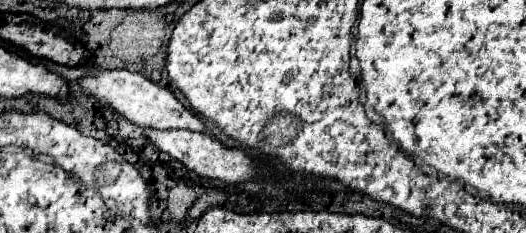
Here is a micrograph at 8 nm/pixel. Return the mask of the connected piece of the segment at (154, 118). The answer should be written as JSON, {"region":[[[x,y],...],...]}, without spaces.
{"region":[[[92,70],[92,76],[82,78],[80,88],[84,88],[88,94],[96,96],[104,106],[114,108],[122,116],[126,116],[130,122],[142,128],[154,128],[154,130],[192,130],[192,132],[206,132],[206,126],[200,122],[196,114],[192,114],[176,96],[152,80],[144,78],[138,72],[128,70]]]}

